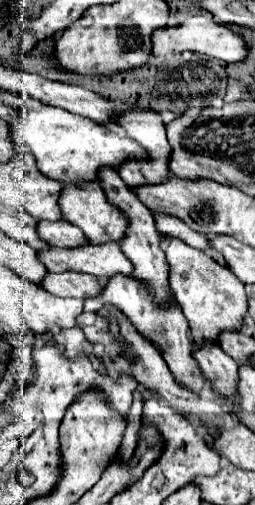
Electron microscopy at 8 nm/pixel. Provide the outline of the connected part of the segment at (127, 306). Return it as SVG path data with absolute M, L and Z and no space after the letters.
M115 276L115 278L107 278L105 280L105 288L103 288L103 296L99 300L95 298L87 298L85 300L85 310L99 310L103 304L113 304L117 306L123 314L127 314L131 318L131 322L135 324L135 328L139 332L143 332L145 336L149 336L153 340L153 346L161 352L163 360L167 362L167 366L171 368L171 372L175 374L175 378L199 392L203 388L203 378L199 372L197 362L191 356L191 332L189 332L189 324L187 318L183 316L179 302L171 296L171 304L167 304L167 310L159 308L159 304L155 304L155 300L151 300L151 292L147 292L147 288L143 288L143 282L135 280L135 276Z

